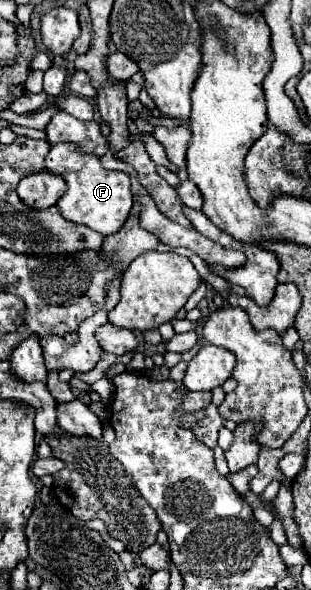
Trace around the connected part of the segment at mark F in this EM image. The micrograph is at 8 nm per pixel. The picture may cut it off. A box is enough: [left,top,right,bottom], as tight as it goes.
[45,143,133,235]

